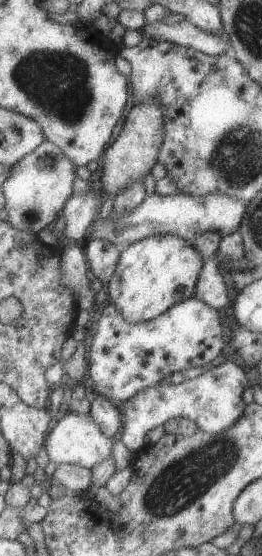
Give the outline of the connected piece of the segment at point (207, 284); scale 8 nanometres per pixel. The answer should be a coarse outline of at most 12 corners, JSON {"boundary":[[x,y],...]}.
{"boundary":[[217,257],[207,258],[198,298],[216,310],[231,303]]}

